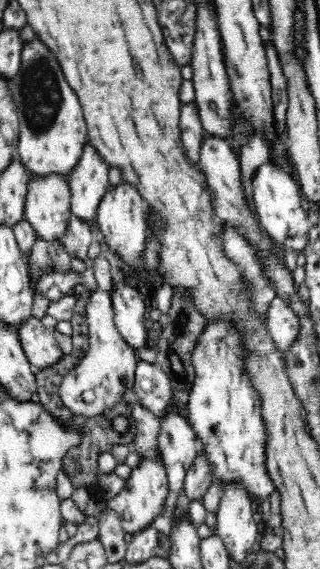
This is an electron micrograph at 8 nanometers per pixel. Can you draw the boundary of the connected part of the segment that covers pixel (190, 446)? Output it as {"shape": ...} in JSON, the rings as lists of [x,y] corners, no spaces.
{"shape":[[[168,411],[166,415],[160,417],[160,424],[162,424],[162,431],[160,431],[160,437],[158,437],[158,446],[160,446],[161,459],[169,481],[169,492],[165,501],[165,512],[152,523],[152,526],[158,531],[158,540],[170,535],[173,509],[175,508],[178,495],[183,489],[186,473],[192,469],[192,465],[194,465],[200,450],[194,431],[191,430],[190,424],[180,413]]]}

